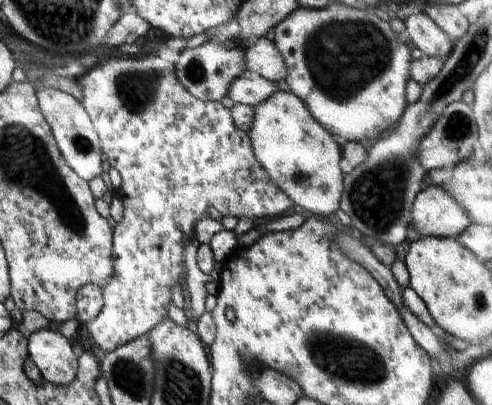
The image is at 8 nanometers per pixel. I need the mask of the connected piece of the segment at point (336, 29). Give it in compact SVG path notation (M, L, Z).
M331 3L324 9L299 7L275 27L274 46L284 64L284 81L300 98L308 111L334 138L340 142L364 142L378 138L384 130L398 123L407 106L406 84L412 64L411 46L404 37L394 33L389 22L378 18L373 10L350 8Z

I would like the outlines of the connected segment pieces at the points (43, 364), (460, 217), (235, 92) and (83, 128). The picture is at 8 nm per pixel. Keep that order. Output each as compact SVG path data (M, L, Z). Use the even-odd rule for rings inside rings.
M56 326L33 332L27 338L26 354L34 361L42 378L62 386L74 382L79 358Z
M440 186L421 190L414 198L410 220L413 237L454 239L471 225L464 208Z
M245 71L232 82L228 96L237 104L258 106L272 94L279 92L273 81L267 80L254 72Z
M49 88L39 90L37 100L43 118L52 130L57 148L70 169L88 183L100 176L103 172L102 162L105 160L100 138L96 135L96 130L81 102L66 92Z

